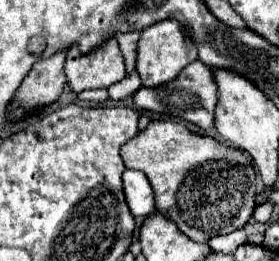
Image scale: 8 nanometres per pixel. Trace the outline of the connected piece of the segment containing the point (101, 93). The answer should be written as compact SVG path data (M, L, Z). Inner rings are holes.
M99 88L99 90L85 90L83 94L79 94L81 100L87 102L105 102L107 100L107 88Z

